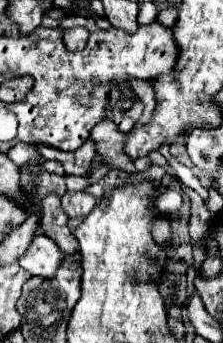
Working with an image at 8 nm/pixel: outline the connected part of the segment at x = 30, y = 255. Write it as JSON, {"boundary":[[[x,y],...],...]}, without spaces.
{"boundary":[[[36,235],[32,239],[30,247],[26,249],[26,253],[20,255],[18,263],[30,275],[48,277],[48,275],[54,275],[58,271],[62,259],[64,259],[64,255],[62,255],[60,247],[50,237]]]}

